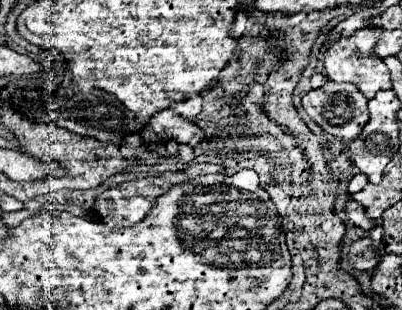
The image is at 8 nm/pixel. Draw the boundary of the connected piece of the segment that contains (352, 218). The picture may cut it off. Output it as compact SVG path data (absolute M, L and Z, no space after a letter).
M348 199L346 209L344 209L344 215L346 215L346 219L348 219L352 225L356 225L356 227L360 227L360 229L364 229L364 231L368 231L368 229L374 227L374 223L364 215L364 207L358 205L354 199Z

